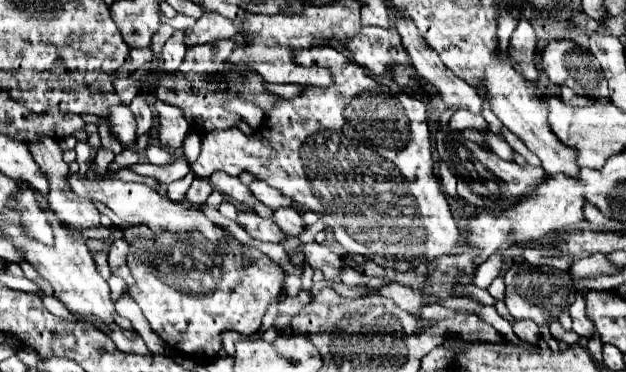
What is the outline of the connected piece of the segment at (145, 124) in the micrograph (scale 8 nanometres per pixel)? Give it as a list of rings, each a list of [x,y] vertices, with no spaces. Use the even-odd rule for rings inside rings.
[[[142,90],[142,92],[138,92],[136,98],[130,102],[130,108],[132,108],[132,112],[134,112],[134,116],[136,116],[136,122],[138,122],[138,136],[144,134],[144,132],[148,132],[148,130],[152,128],[152,120],[154,120],[154,114],[152,114],[152,108],[150,108],[146,96],[148,96],[148,94]]]

